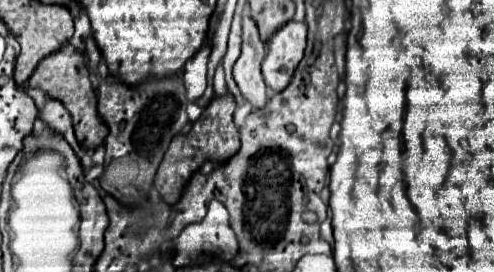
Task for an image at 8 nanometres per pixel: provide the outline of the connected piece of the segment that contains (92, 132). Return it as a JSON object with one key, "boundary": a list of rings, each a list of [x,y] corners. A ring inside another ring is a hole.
{"boundary":[[[66,44],[58,54],[50,54],[48,58],[44,58],[38,64],[38,68],[34,70],[28,86],[40,88],[48,98],[60,100],[66,106],[66,110],[70,112],[72,122],[74,122],[76,138],[82,146],[96,150],[98,146],[104,144],[104,140],[108,136],[108,128],[100,120],[98,110],[96,110],[96,92],[92,90],[92,84],[90,84],[90,74],[84,64],[84,54],[78,52],[72,44]]]}

